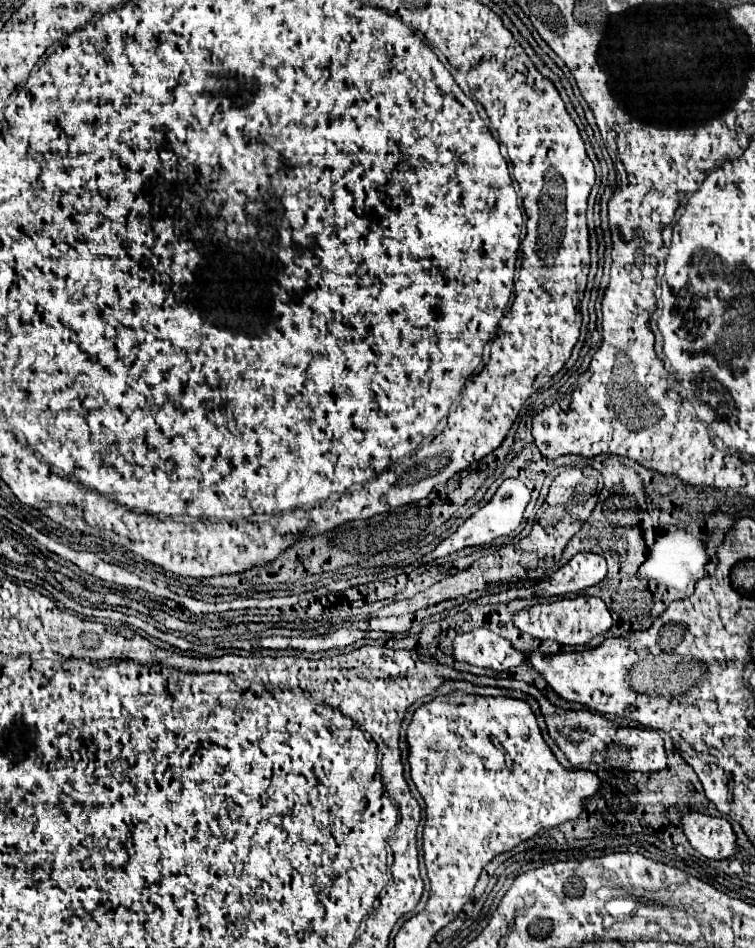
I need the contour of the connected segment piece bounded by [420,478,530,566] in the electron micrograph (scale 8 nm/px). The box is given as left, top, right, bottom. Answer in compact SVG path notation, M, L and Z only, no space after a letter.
M517 478L504 480L502 486L496 490L496 494L492 496L492 500L486 506L482 506L474 516L470 516L458 528L458 532L454 532L452 536L442 540L433 551L422 557L420 560L421 566L463 548L486 544L486 542L492 542L498 536L506 536L506 534L514 532L520 526L520 522L522 522L522 514L524 514L524 508L528 506L528 502L530 502L530 490L523 482Z

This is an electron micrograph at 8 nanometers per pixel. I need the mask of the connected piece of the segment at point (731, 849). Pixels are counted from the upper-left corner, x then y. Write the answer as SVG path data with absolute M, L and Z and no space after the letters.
M690 812L684 814L682 828L692 848L710 860L724 860L736 854L736 834L724 818Z

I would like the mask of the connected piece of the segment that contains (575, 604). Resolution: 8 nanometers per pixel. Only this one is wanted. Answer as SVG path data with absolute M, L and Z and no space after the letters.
M594 596L564 598L558 602L522 608L522 610L514 612L512 622L518 630L528 632L530 636L534 636L538 640L554 640L554 642L560 642L564 646L582 646L612 626L612 618L610 618L606 604Z

